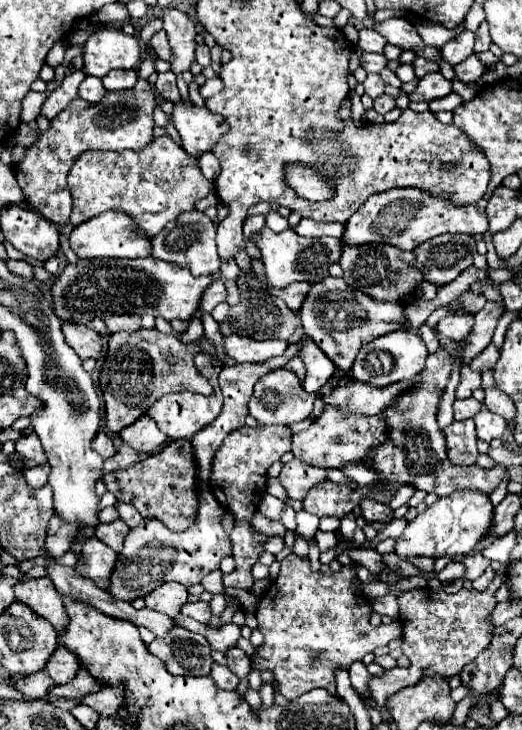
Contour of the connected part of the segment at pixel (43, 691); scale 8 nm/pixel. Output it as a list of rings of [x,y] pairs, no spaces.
[[[42,670],[42,672],[36,672],[36,674],[30,674],[22,680],[18,680],[14,684],[16,690],[20,690],[22,694],[26,696],[32,696],[32,698],[44,698],[48,694],[48,690],[54,686],[56,682]]]

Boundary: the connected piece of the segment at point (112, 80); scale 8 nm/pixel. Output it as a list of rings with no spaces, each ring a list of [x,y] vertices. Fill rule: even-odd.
[[[112,70],[110,74],[106,74],[102,78],[106,90],[124,90],[124,88],[132,88],[138,80],[138,72],[136,70]]]

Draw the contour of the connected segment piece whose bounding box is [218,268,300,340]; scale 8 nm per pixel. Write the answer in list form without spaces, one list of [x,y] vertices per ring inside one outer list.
[[[240,270],[238,274],[238,290],[240,290],[240,302],[236,306],[230,306],[228,318],[218,322],[220,326],[220,334],[222,336],[230,336],[230,334],[238,334],[244,338],[252,338],[252,340],[268,340],[268,338],[278,338],[278,340],[290,340],[298,326],[300,326],[300,318],[298,312],[290,310],[280,298],[270,296],[268,294],[268,286],[260,284],[254,276],[256,272],[250,270]]]

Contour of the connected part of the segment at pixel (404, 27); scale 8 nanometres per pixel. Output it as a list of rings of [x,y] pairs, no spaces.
[[[390,18],[390,20],[378,22],[374,30],[380,32],[390,44],[394,44],[402,50],[412,50],[420,58],[426,58],[436,64],[440,64],[440,60],[442,60],[440,48],[424,44],[420,34],[416,32],[416,28],[406,18]]]

